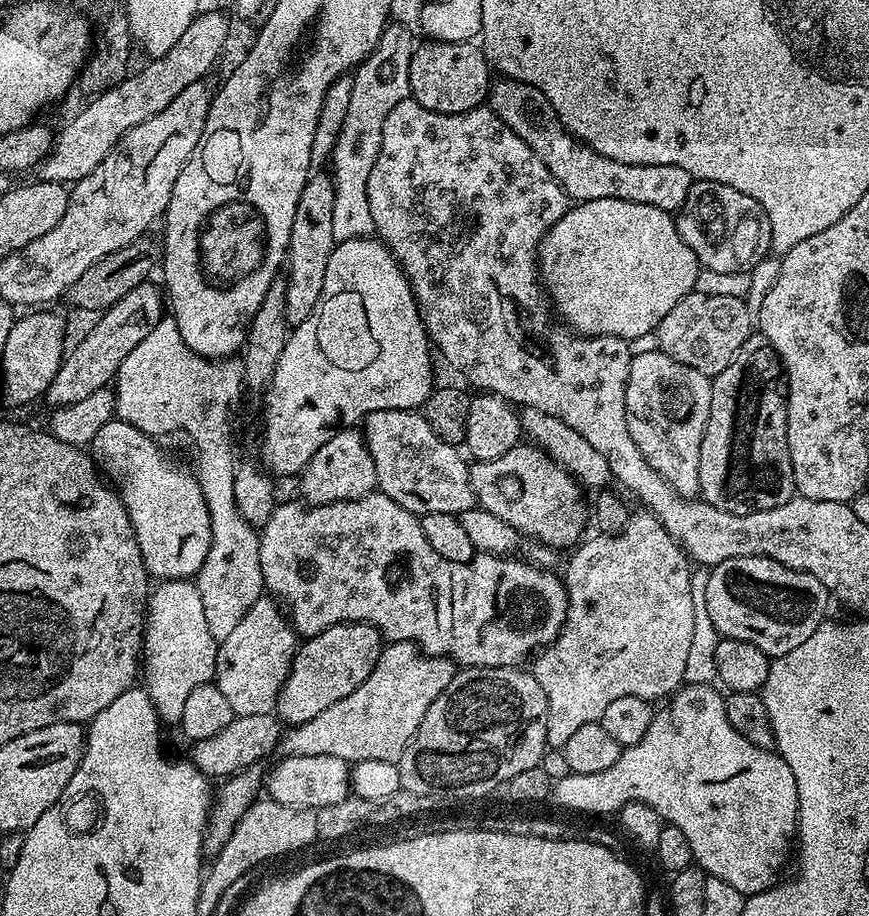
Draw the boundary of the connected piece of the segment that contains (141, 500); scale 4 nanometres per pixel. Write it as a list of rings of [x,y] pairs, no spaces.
[[[113,418],[94,434],[90,455],[126,506],[149,577],[157,581],[186,580],[196,576],[210,550],[208,504],[199,479],[156,444],[142,430]]]

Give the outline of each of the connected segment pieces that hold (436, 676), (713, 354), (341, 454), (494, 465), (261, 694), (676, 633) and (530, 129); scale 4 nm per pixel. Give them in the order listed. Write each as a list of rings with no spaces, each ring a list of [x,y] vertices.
[[[393,640],[381,651],[374,670],[370,670],[368,677],[354,690],[354,694],[346,694],[346,698],[338,698],[334,706],[326,706],[318,718],[310,722],[302,722],[289,727],[281,735],[278,752],[281,757],[288,756],[317,756],[326,754],[330,758],[342,758],[349,765],[362,762],[386,762],[396,764],[406,750],[410,738],[418,730],[426,710],[430,710],[430,702],[450,686],[450,678],[458,668],[447,656],[429,656],[421,652],[417,644],[410,640]]]
[[[693,291],[686,294],[662,318],[662,322],[656,327],[654,340],[657,340],[659,351],[665,352],[670,358],[706,374],[709,378],[715,378],[719,372],[726,370],[738,354],[742,342],[751,336],[754,331],[754,312],[747,308],[747,303],[738,298],[725,298],[702,294]]]
[[[348,426],[330,438],[314,458],[304,467],[300,480],[300,492],[309,505],[336,503],[339,500],[360,499],[377,491],[374,458],[365,444],[363,431]]]
[[[521,442],[506,454],[502,454],[502,458],[481,460],[473,463],[470,469],[479,507],[502,518],[502,522],[514,526],[514,530],[519,532],[521,537],[528,539],[529,536],[529,541],[547,544],[548,547],[557,550],[568,547],[571,549],[581,543],[585,535],[584,527],[590,524],[589,497],[588,500],[584,497],[586,492],[579,480],[562,465],[556,463],[543,448],[531,442]]]
[[[261,598],[254,602],[243,615],[238,626],[225,640],[219,641],[216,650],[216,679],[214,682],[218,686],[218,690],[222,690],[226,702],[230,702],[232,715],[266,714],[273,711],[278,694],[288,677],[288,671],[292,669],[292,660],[296,657],[297,651],[298,633],[282,611],[281,605],[272,598]]]
[[[647,510],[639,511],[629,515],[622,531],[585,539],[571,553],[568,569],[562,572],[564,588],[568,591],[564,625],[551,644],[535,653],[530,664],[532,676],[542,686],[542,694],[546,694],[546,740],[553,749],[563,749],[570,734],[582,726],[597,723],[602,718],[602,710],[614,698],[633,696],[656,702],[659,696],[667,698],[685,683],[686,658],[694,640],[691,597],[694,568],[684,547],[676,543],[662,522]]]
[[[500,78],[497,81],[497,84],[495,81],[491,85],[487,107],[498,114],[498,118],[502,118],[502,122],[506,122],[506,126],[510,126],[510,130],[514,130],[514,134],[518,134],[518,138],[522,138],[526,146],[542,158],[542,162],[546,162],[546,170],[554,174],[557,182],[564,187],[564,193],[573,201],[614,198],[654,206],[673,214],[679,212],[682,202],[686,202],[686,194],[690,194],[694,178],[682,170],[682,166],[627,164],[606,158],[606,154],[598,154],[565,128],[542,90],[517,80]]]

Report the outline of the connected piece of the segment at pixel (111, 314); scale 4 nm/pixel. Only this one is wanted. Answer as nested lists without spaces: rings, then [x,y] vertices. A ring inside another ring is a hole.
[[[152,282],[134,286],[130,294],[122,294],[108,311],[99,313],[97,320],[100,321],[77,342],[76,349],[73,352],[71,349],[60,361],[58,374],[54,374],[54,382],[50,382],[46,393],[46,400],[52,403],[53,409],[82,402],[82,398],[94,394],[94,390],[109,387],[115,381],[118,366],[126,362],[126,354],[130,354],[130,350],[134,350],[165,315],[166,300],[161,289],[157,285],[156,288]]]

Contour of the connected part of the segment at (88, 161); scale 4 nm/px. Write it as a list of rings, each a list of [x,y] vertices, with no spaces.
[[[201,11],[190,22],[190,26],[186,26],[182,38],[178,38],[178,42],[174,42],[174,46],[170,46],[170,50],[166,50],[166,54],[149,59],[147,61],[149,64],[137,76],[128,74],[120,84],[112,89],[91,97],[87,101],[89,104],[61,132],[55,133],[54,143],[48,156],[38,165],[39,179],[71,186],[76,181],[86,178],[86,174],[90,174],[100,165],[102,158],[106,158],[106,154],[110,154],[112,147],[124,137],[125,132],[129,132],[134,126],[146,122],[146,118],[154,118],[154,114],[166,110],[166,106],[170,106],[170,102],[174,102],[174,98],[178,98],[178,94],[182,94],[182,90],[186,90],[186,86],[201,83],[205,79],[204,75],[215,66],[216,59],[219,58],[220,51],[223,50],[227,40],[227,18],[220,12]]]

